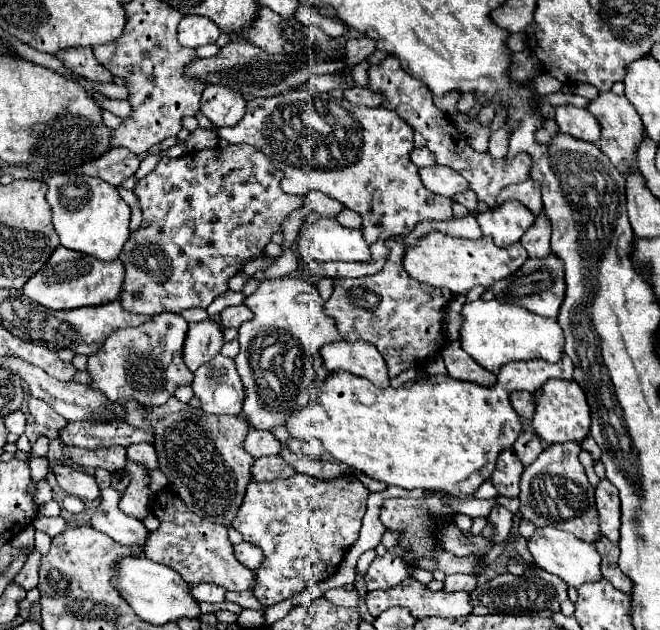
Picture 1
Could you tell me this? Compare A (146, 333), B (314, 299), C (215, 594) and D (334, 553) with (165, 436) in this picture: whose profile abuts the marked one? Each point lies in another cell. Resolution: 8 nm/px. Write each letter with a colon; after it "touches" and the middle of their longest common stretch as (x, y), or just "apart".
A: touches (157, 405)
B: touches (247, 420)
C: apart
D: touches (242, 502)

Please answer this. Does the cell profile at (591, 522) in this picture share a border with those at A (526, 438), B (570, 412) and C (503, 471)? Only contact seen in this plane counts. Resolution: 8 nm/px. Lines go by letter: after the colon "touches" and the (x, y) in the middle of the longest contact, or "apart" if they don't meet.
A: touches (534, 459)
B: touches (557, 443)
C: touches (519, 482)

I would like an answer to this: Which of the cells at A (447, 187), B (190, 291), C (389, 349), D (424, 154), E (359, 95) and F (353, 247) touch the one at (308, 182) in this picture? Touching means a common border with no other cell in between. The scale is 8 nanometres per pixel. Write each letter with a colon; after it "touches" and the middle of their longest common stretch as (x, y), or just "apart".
A: touches (428, 188)
B: touches (272, 164)
C: touches (393, 239)
D: touches (410, 158)
E: touches (363, 104)
F: touches (363, 238)

